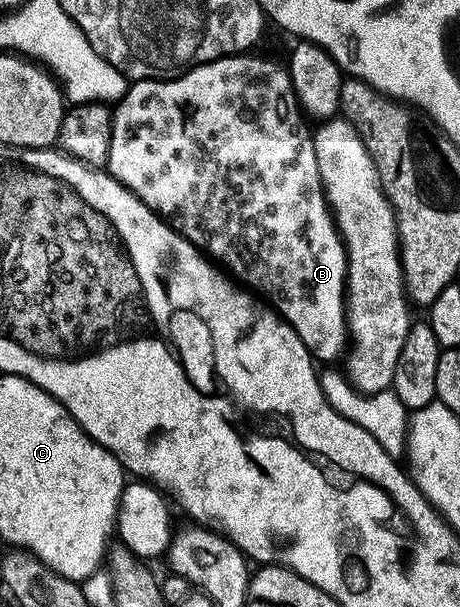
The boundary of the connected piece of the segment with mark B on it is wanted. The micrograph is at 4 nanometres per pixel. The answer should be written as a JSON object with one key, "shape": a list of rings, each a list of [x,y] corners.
{"shape":[[[256,56],[220,58],[216,62],[207,63],[197,70],[189,70],[187,74],[174,78],[136,82],[115,107],[112,115],[112,143],[106,170],[134,196],[138,196],[142,204],[146,204],[154,213],[159,214],[176,233],[182,235],[187,242],[193,242],[209,259],[219,263],[237,283],[243,284],[249,291],[259,295],[271,309],[294,328],[294,332],[298,332],[298,336],[304,341],[317,363],[336,364],[339,358],[341,361],[345,357],[350,346],[347,300],[348,247],[340,237],[340,228],[336,225],[328,197],[324,195],[324,181],[318,166],[314,130],[313,127],[308,127],[309,119],[300,109],[300,101],[291,74],[283,65],[279,66],[268,58],[252,57]]]}

